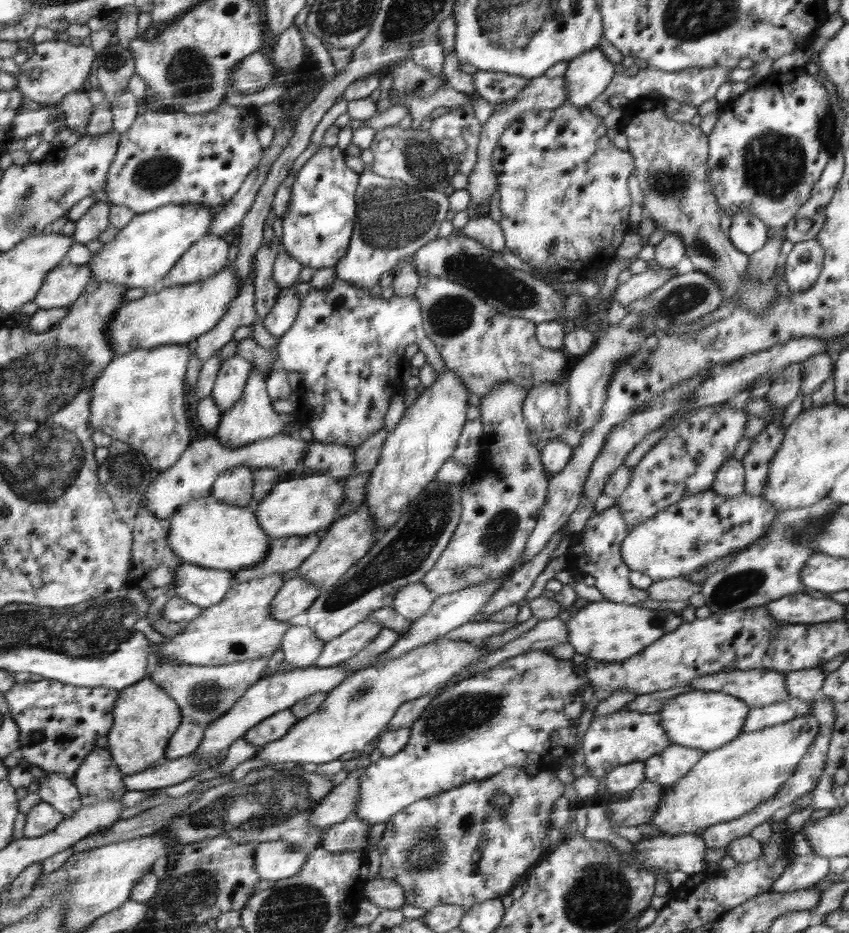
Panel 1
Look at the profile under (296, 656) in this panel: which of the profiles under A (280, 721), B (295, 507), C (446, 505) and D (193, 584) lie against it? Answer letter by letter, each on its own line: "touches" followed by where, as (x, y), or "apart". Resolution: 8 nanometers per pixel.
A: apart
B: apart
C: touches (315, 633)
D: apart

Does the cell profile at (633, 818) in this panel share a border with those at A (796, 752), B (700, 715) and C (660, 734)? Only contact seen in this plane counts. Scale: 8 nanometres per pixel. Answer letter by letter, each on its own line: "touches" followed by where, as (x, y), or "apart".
A: touches (661, 802)
B: apart
C: apart

